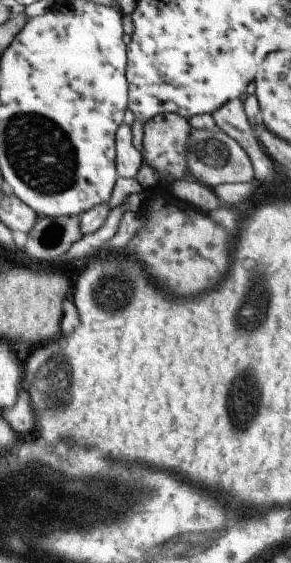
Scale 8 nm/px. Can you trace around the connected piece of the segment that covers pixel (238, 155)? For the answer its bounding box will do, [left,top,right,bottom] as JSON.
[188,127,256,189]

